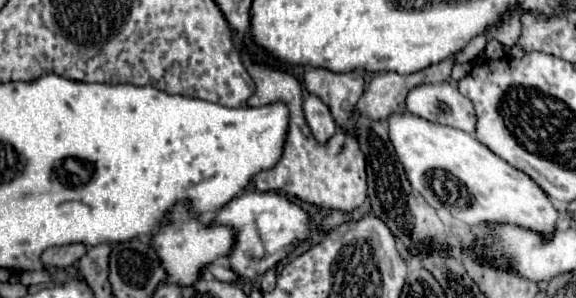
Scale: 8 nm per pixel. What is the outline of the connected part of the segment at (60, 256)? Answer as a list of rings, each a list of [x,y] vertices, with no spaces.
[[[69,244],[69,246],[57,246],[57,248],[49,248],[43,252],[41,260],[45,266],[57,266],[57,268],[67,268],[71,264],[75,264],[83,254],[85,254],[85,246],[83,244]]]

